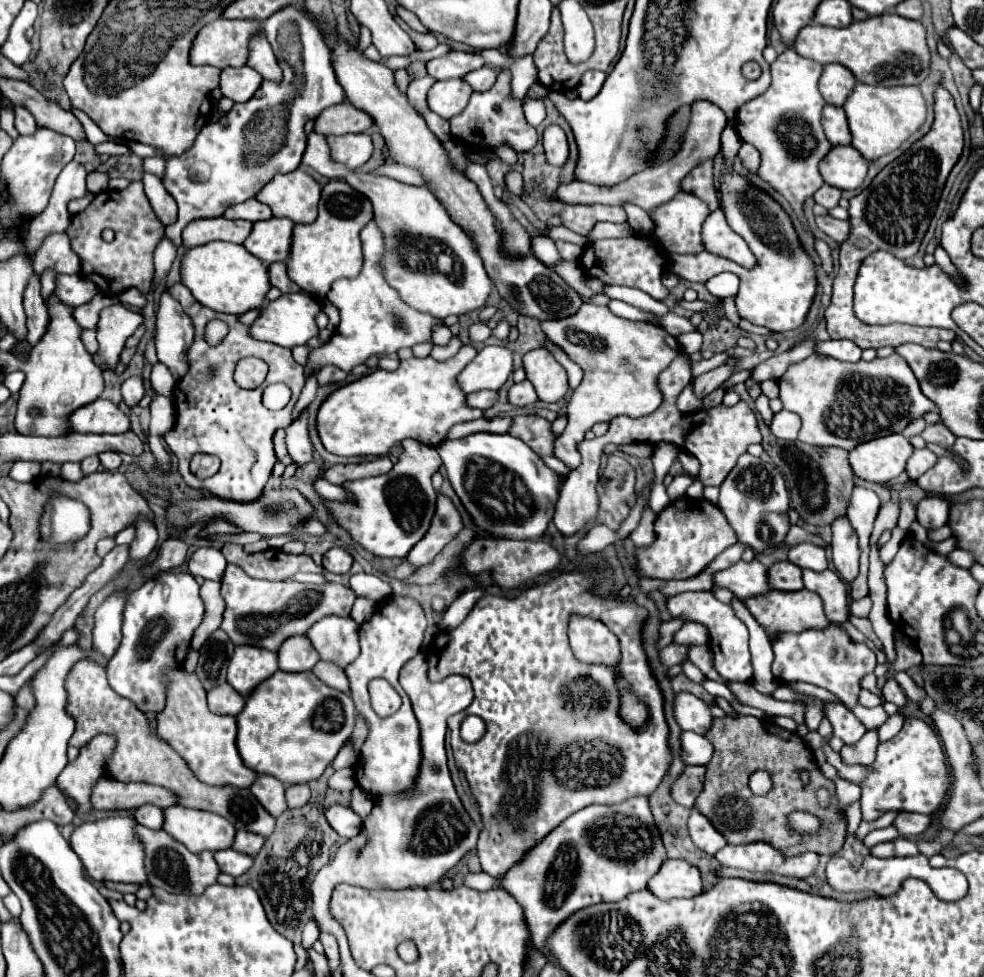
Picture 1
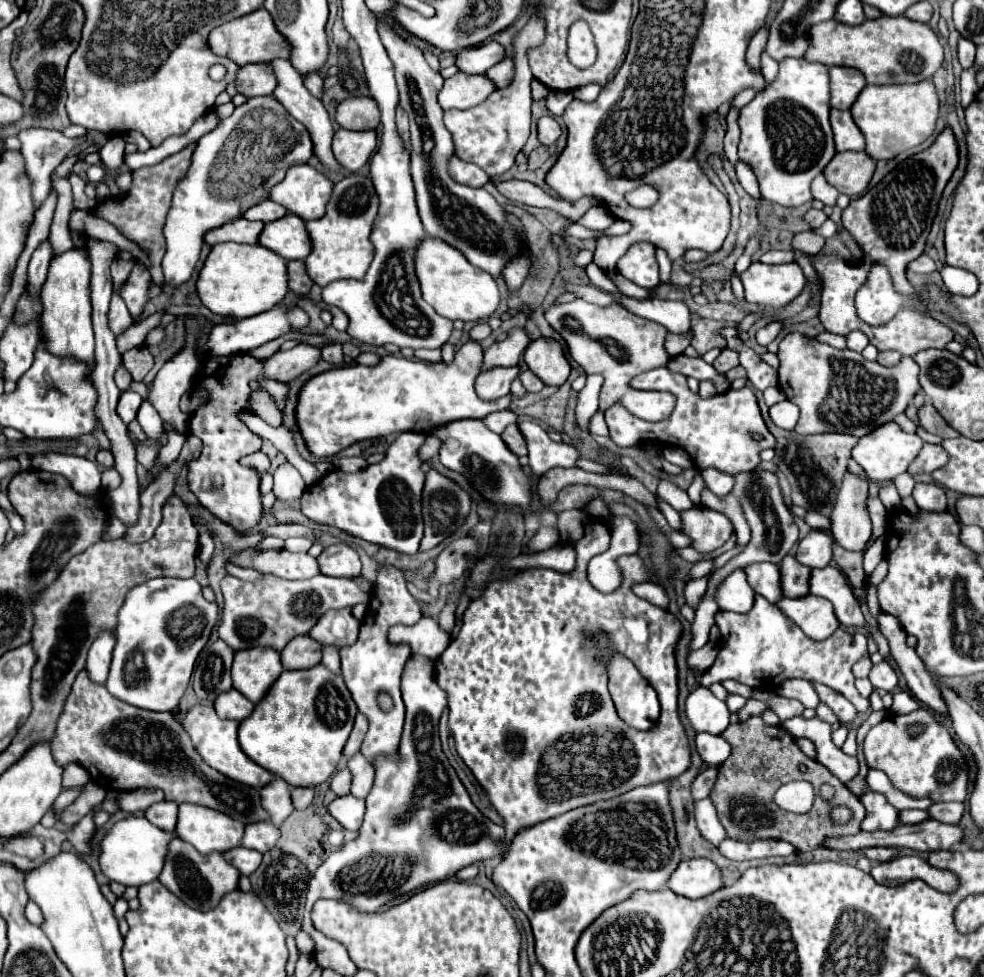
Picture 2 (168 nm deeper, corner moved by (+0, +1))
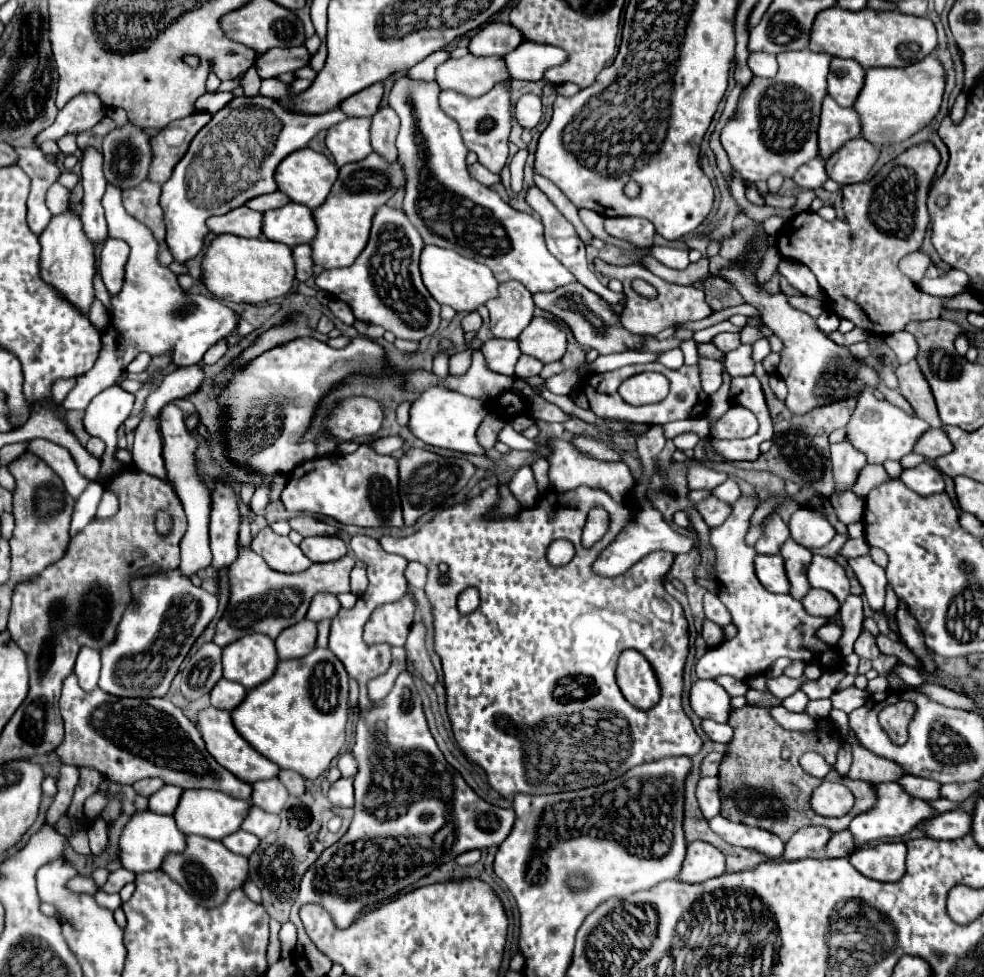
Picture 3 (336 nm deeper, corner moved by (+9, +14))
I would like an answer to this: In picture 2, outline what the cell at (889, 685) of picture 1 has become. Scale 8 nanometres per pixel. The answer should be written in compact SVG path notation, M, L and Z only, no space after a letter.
M882 660L880 664L874 664L868 678L870 678L870 682L872 682L874 688L886 690L886 692L890 692L898 684L898 676L896 676L894 668L886 660Z

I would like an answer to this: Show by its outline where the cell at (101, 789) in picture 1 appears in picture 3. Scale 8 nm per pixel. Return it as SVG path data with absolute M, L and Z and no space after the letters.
M147 777L147 779L141 779L141 781L133 783L135 793L141 795L141 797L149 797L149 795L153 795L157 789L161 789L161 787L163 787L163 781L161 781L161 779L155 779L155 777Z

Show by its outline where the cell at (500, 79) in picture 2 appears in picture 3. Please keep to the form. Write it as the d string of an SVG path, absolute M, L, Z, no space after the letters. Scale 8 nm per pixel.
M523 41L517 49L513 49L513 53L507 53L503 59L505 59L511 79L541 81L543 73L549 67L561 65L565 57L567 53L553 45Z

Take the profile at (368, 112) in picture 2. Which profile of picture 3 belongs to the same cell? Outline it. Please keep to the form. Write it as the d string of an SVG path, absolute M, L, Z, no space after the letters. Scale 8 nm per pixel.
M373 83L365 89L361 89L359 93L347 97L345 101L341 101L339 109L347 117L373 117L375 111L379 109L381 99L383 99L383 85Z

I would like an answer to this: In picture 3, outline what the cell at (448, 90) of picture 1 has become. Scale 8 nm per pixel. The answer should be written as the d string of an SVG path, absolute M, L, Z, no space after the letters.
M473 57L449 59L437 67L435 81L439 89L453 89L469 97L481 97L495 83L509 79L503 57Z

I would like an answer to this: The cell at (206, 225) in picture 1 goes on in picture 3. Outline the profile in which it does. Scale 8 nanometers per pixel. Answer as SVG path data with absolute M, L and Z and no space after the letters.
M241 205L237 209L231 209L225 215L219 217L209 217L207 227L211 233L231 233L239 237L259 237L261 235L261 221L263 215L257 211L251 211L249 207Z

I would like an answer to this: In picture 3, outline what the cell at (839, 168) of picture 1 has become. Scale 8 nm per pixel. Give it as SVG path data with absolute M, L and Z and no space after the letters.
M857 137L841 145L841 149L837 149L837 153L833 153L833 157L825 161L825 171L839 185L861 183L871 171L877 157L879 147L871 145L863 137Z

